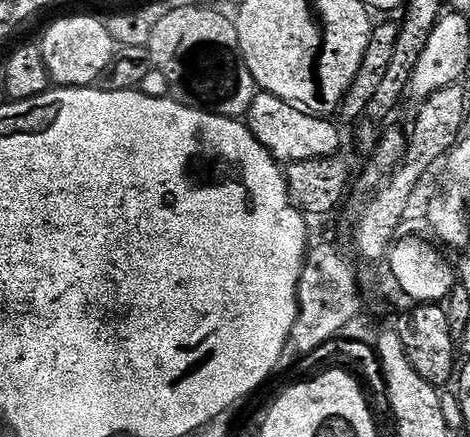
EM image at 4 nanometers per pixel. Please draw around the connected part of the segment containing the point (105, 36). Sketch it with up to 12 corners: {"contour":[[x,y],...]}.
{"contour":[[67,16],[41,39],[52,85],[90,88],[117,45],[102,19]]}

